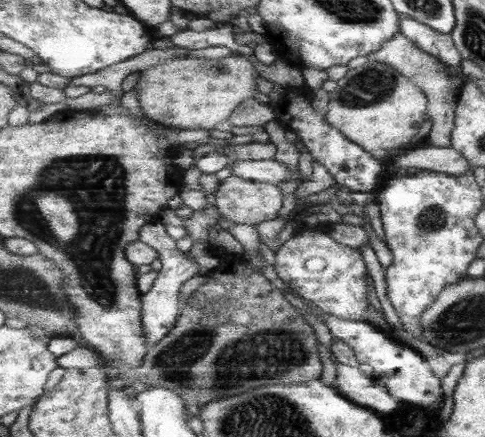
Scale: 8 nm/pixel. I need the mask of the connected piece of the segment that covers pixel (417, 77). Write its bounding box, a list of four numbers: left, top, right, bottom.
[369,32,458,147]

